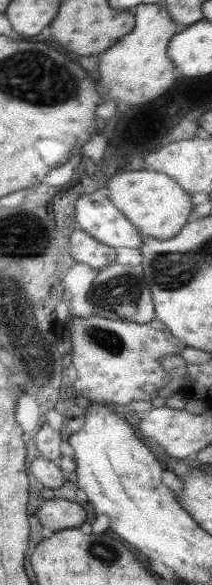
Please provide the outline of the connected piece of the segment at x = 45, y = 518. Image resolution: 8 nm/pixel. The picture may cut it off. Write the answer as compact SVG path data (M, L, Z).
M55 497L45 500L38 510L41 525L54 532L67 528L80 528L87 519L87 512L74 499Z

